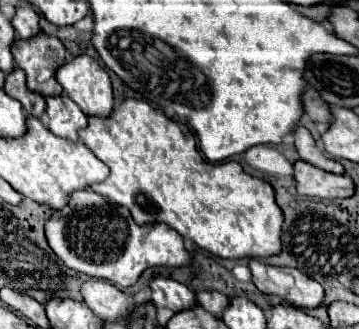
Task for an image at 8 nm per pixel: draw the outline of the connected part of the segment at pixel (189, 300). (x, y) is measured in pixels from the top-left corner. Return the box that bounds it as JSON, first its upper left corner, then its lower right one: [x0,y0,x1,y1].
[150,276,196,312]

